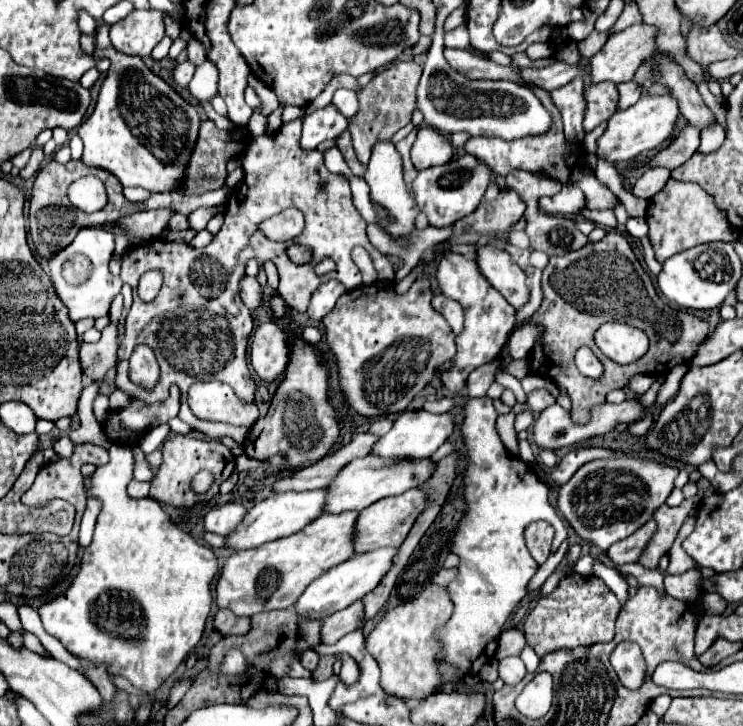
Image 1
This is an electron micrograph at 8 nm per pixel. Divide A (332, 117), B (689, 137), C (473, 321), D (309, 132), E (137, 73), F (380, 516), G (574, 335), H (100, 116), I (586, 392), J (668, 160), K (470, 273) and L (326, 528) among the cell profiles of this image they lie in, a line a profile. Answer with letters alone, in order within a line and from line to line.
A D
B J
C K
E H
F
G I
L

